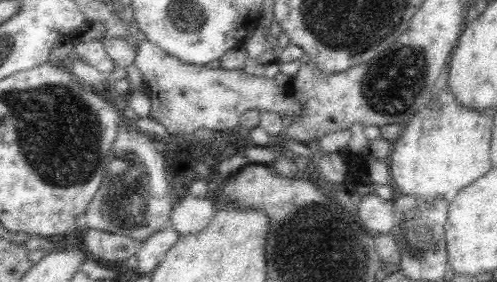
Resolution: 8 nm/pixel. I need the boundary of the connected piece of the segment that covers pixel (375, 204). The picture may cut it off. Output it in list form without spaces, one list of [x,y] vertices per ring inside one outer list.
[[[371,192],[358,198],[361,224],[374,235],[388,234],[394,226],[392,200],[382,199]]]

